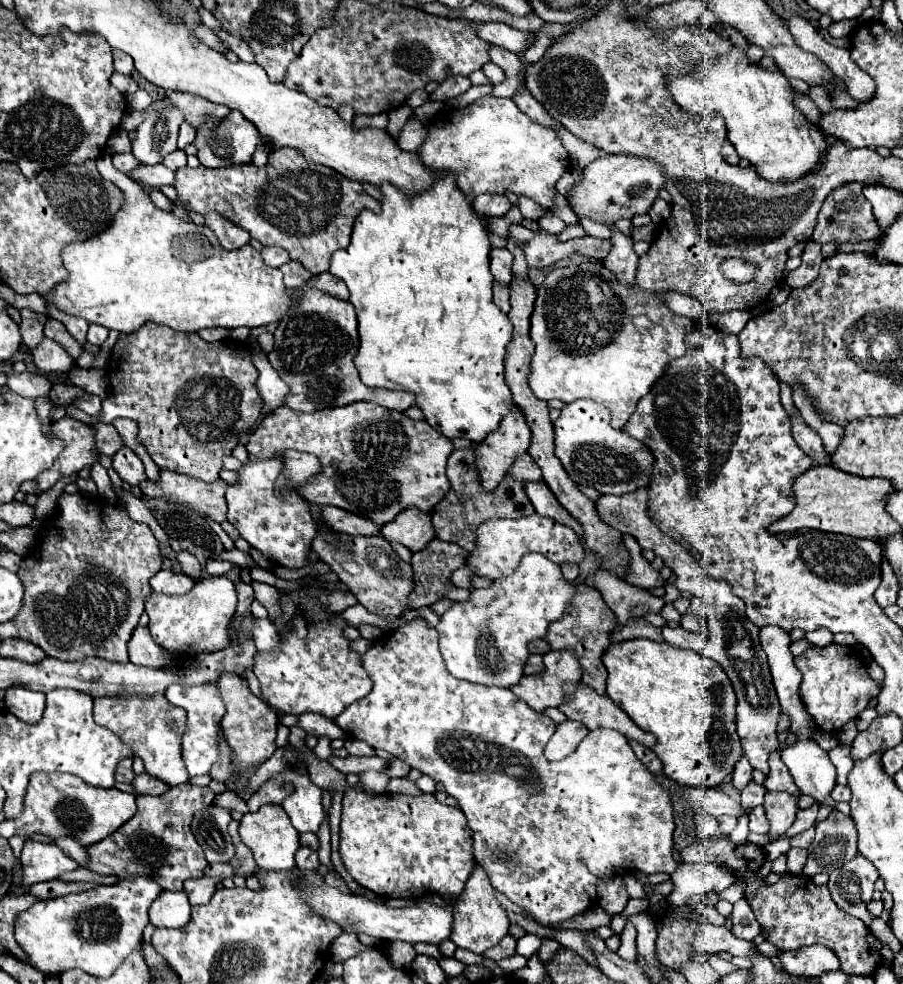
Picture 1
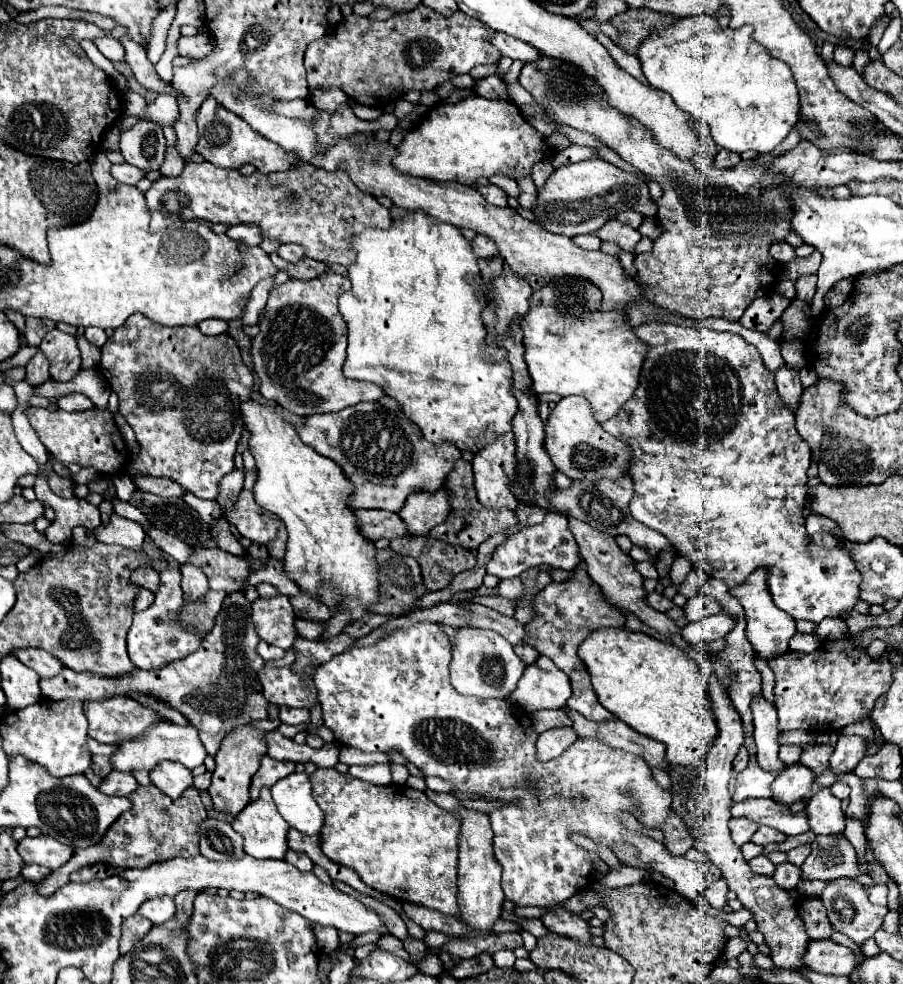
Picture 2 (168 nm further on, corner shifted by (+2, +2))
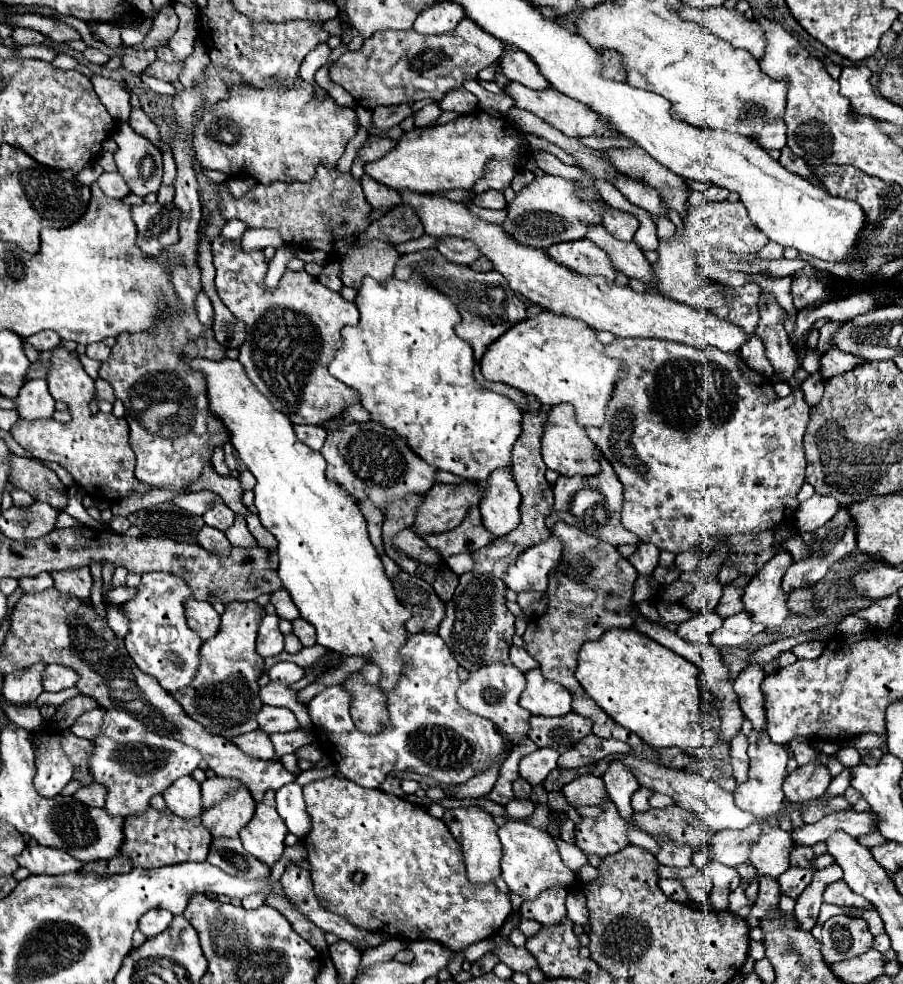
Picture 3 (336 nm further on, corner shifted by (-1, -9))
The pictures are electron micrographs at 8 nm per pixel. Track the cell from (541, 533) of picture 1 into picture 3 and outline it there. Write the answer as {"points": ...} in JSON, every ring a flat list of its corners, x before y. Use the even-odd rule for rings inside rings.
{"points":[[550,533,550,537,538,545,522,551,514,563,510,563,504,583,508,589,520,591,546,591,548,575,558,569,562,557,562,541]]}

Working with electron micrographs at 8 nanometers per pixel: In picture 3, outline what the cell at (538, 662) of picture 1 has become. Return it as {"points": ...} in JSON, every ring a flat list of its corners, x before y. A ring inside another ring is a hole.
{"points":[[516,645,510,647,510,661,512,661,518,669,522,669,524,673,530,671,530,669,534,669,534,667,538,667,538,661,532,659,522,647,516,647]]}

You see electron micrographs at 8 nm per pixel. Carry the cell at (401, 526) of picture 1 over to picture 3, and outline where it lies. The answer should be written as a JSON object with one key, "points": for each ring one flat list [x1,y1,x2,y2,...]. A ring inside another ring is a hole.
{"points":[[436,483,424,495,424,501,418,507,412,529,420,537,446,533,458,527,458,523,462,523,468,507,478,503,480,503,480,489,476,483,464,483,464,485]]}

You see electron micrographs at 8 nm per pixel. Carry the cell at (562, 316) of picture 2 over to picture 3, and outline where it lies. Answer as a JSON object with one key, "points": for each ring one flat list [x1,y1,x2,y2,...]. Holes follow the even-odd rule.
{"points":[[542,309,538,315,514,325,502,339,496,339,482,357,482,375,534,395,542,405,570,403,582,427,602,427,606,407,614,393,614,383,624,375,626,365,604,353,596,331,574,317,564,317]]}

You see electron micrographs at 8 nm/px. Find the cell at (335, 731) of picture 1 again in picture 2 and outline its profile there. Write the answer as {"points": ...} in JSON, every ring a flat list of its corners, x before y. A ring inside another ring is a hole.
{"points":[[281,706,279,708,279,718,285,724,301,724,301,722,307,722,309,720,309,712,303,710,303,708,287,708,287,706]]}

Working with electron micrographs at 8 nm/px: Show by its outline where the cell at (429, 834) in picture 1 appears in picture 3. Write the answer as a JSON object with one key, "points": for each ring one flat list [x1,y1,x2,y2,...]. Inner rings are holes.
{"points":[[336,775,304,785,304,801,312,817,312,831,302,843,308,849,314,891,332,905,330,911,348,917,356,927,380,929,400,941,432,939,456,951,496,935,512,913,508,895,480,893,466,879,458,843,444,821,432,817,426,809,380,789,364,789],[356,873,364,875,362,885,352,881]]}

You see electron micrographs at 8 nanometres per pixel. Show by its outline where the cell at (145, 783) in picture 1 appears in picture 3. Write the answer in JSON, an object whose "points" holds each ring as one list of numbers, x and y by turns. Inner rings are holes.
{"points":[[92,783,92,785,86,785,86,787,82,787,80,791,76,791,74,797,76,797,78,801,90,805,90,807,104,807,106,789,104,789,100,783]]}

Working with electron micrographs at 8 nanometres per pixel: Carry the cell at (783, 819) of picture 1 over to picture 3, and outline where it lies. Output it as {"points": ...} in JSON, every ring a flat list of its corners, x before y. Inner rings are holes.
{"points":[[808,763,808,765,798,767,784,779,782,791,786,795,786,801,806,803,810,799,822,797,830,779,832,779,832,775,828,773,828,769,824,765]]}

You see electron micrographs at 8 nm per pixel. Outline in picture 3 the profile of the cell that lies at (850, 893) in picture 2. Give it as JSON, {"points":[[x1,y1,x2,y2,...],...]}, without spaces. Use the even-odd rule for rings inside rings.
{"points":[[830,917,822,929,822,957,826,963,838,963,866,953,874,947,874,935,862,917]]}

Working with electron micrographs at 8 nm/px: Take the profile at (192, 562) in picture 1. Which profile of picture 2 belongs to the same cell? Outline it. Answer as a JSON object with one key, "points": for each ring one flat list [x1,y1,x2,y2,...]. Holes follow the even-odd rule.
{"points":[[183,564,181,574,183,574,181,588,183,588,185,600,201,602,203,596,209,592,209,584,207,584,207,578,203,576,203,572,199,572,199,568,195,568,195,566]]}

